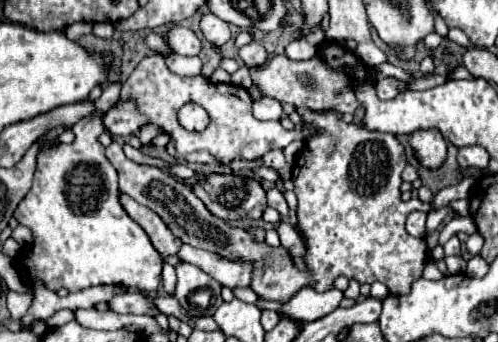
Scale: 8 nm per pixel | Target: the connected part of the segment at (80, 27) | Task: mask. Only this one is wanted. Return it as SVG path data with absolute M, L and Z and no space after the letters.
M78 22L65 29L66 36L71 40L77 40L81 36L92 33L93 24L88 22Z

